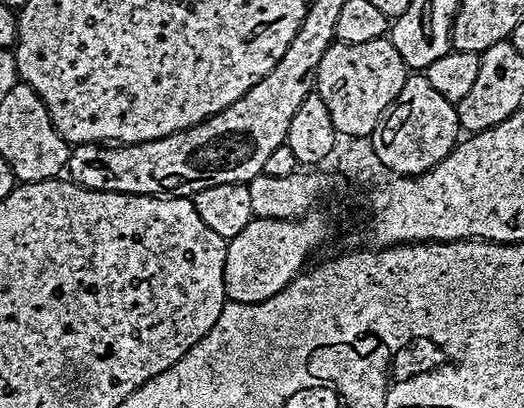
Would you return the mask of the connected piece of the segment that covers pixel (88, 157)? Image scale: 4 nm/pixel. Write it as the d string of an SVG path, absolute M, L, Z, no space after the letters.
M285 57L266 73L258 85L254 85L234 105L222 109L218 114L203 119L198 125L188 127L173 135L167 135L145 143L125 143L109 145L107 143L78 143L68 152L67 174L73 183L81 183L86 189L95 191L117 191L127 195L154 195L157 197L194 197L210 185L227 183L249 183L255 175L263 172L270 153L285 146L290 121L298 113L298 105L313 94L316 86L316 70L319 58L292 59Z

